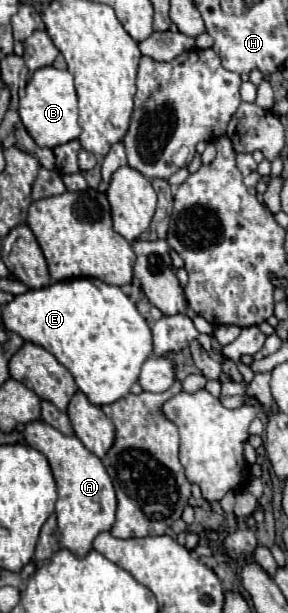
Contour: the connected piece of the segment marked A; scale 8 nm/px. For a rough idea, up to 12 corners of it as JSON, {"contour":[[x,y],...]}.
{"contour":[[45,421],[23,435],[57,481],[59,545],[77,557],[115,523],[101,459]]}

